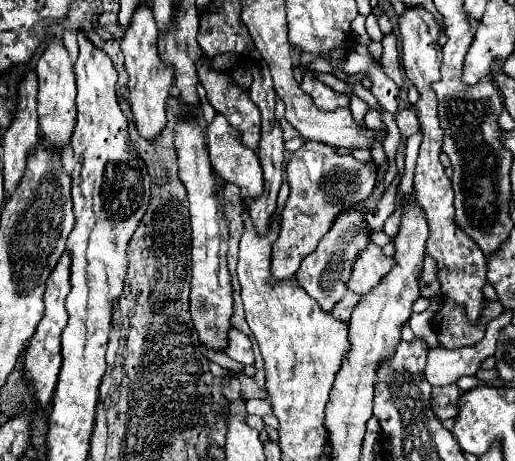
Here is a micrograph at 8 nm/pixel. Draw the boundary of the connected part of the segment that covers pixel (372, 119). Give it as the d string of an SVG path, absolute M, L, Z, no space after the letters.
M368 107L366 115L364 115L364 123L372 129L372 131L386 131L386 125L380 117L380 113L374 109L374 107Z

